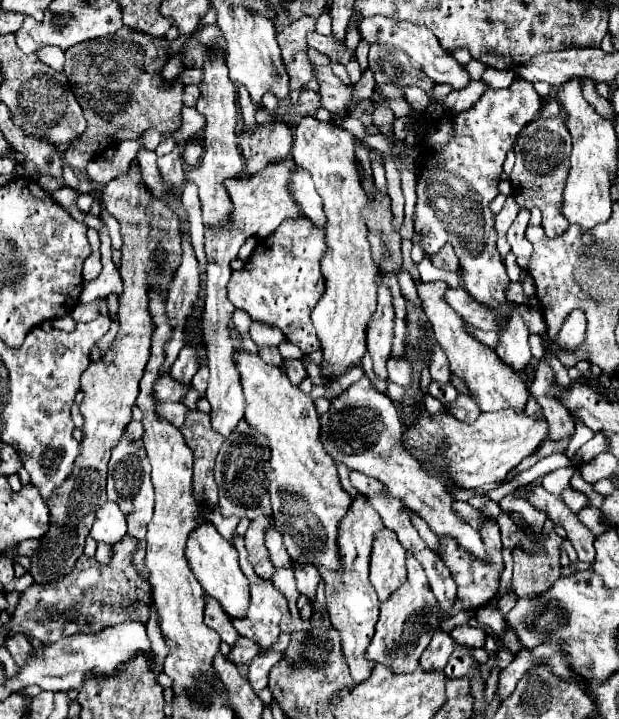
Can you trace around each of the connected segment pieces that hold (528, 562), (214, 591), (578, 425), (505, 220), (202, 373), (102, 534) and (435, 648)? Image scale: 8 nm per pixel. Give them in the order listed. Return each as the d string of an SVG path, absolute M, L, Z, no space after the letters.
M555 531L549 535L549 541L541 541L547 553L531 555L521 547L513 549L513 579L511 593L519 597L539 597L545 589L551 589L553 583L561 576L557 568L557 551L561 543L567 541Z
M205 521L197 529L193 529L193 533L189 535L189 541L187 541L187 559L189 559L189 565L195 573L195 577L201 581L205 593L209 597L217 599L231 619L233 617L243 617L247 613L249 581L239 567L237 549L229 539L225 539L223 535L217 533L213 523Z
M573 415L573 421L575 421L575 433L573 433L573 439L571 439L571 443L569 443L567 451L565 451L565 455L567 455L571 461L573 461L573 455L577 453L577 449L593 437L593 431L591 431L579 417Z
M509 195L509 197L507 197L505 207L503 207L503 209L501 209L501 213L495 217L497 249L499 249L499 253L501 253L501 259L505 259L505 255L509 253L509 245L507 245L507 241L505 241L505 233L507 233L507 229L509 229L509 225L515 221L517 213L519 213L519 205L517 205L517 201Z
M201 365L201 369L195 373L195 377L193 377L193 381L191 381L193 389L203 395L205 389L207 389L207 379L209 379L209 367L207 367L207 365Z
M107 501L101 509L97 509L95 523L91 527L91 537L95 541L113 545L113 543L121 541L121 537L125 533L127 533L127 521L125 521L125 515L121 513L117 503Z
M437 631L421 655L421 669L441 669L447 665L449 655L455 651L455 641L447 631Z

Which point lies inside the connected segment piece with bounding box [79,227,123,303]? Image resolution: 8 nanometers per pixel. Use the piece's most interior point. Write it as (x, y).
(109, 281)

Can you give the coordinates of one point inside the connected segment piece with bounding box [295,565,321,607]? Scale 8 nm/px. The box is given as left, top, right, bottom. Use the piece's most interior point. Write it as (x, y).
(307, 578)

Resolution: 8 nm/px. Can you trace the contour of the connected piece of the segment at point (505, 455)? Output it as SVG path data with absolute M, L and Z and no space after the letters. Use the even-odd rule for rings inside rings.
M507 409L505 413L481 413L475 423L463 423L445 413L431 417L423 411L419 423L403 433L403 445L419 461L429 463L441 473L453 477L459 487L475 489L493 481L503 481L507 473L513 471L525 457L533 455L547 441L547 437L549 423L543 413L529 417L525 411L513 413L513 409ZM443 441L447 443L447 449L439 451L443 461L431 463L431 451L435 451Z

